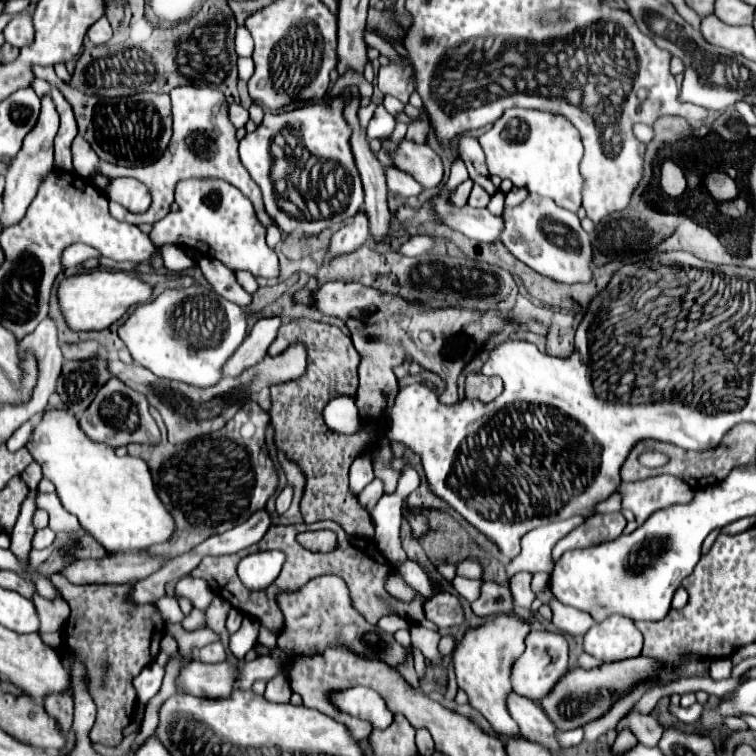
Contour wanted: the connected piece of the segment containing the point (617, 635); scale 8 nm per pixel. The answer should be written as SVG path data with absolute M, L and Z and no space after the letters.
M615 614L605 622L595 624L585 634L583 648L587 654L605 662L635 658L641 654L643 634L637 630L633 620Z

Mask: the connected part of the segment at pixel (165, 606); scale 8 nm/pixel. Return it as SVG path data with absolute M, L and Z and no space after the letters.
M163 596L155 602L155 606L157 606L165 624L177 624L177 622L183 620L183 612L181 612L179 602L177 602L175 596Z

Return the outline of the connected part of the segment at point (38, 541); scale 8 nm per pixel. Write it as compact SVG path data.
M43 528L43 530L37 530L37 532L35 532L33 548L43 550L43 548L49 548L53 542L55 542L55 532L53 532L51 528Z

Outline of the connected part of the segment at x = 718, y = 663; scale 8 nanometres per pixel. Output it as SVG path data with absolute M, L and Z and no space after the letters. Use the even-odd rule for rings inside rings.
M729 658L727 660L714 660L710 664L709 674L714 680L723 680L731 676L732 668L733 664Z

